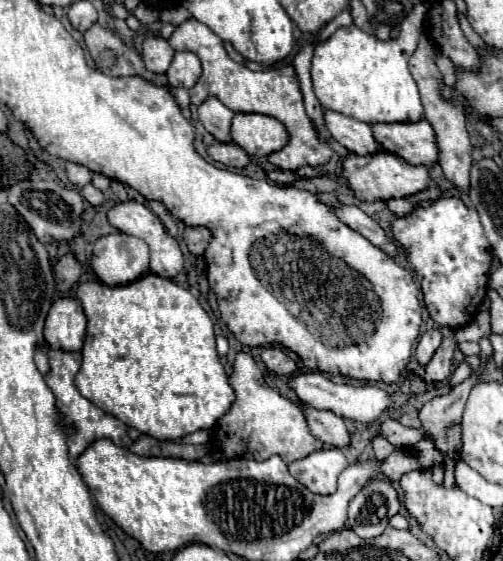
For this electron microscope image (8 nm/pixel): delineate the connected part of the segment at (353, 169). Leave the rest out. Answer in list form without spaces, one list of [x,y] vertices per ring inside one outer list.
[[[379,151],[373,155],[365,155],[365,157],[349,153],[347,159],[343,161],[343,175],[349,187],[355,191],[355,195],[361,201],[379,201],[379,199],[387,201],[393,197],[409,197],[427,189],[431,183],[429,169],[425,165],[411,165],[403,161],[401,157],[387,153],[387,151]]]

